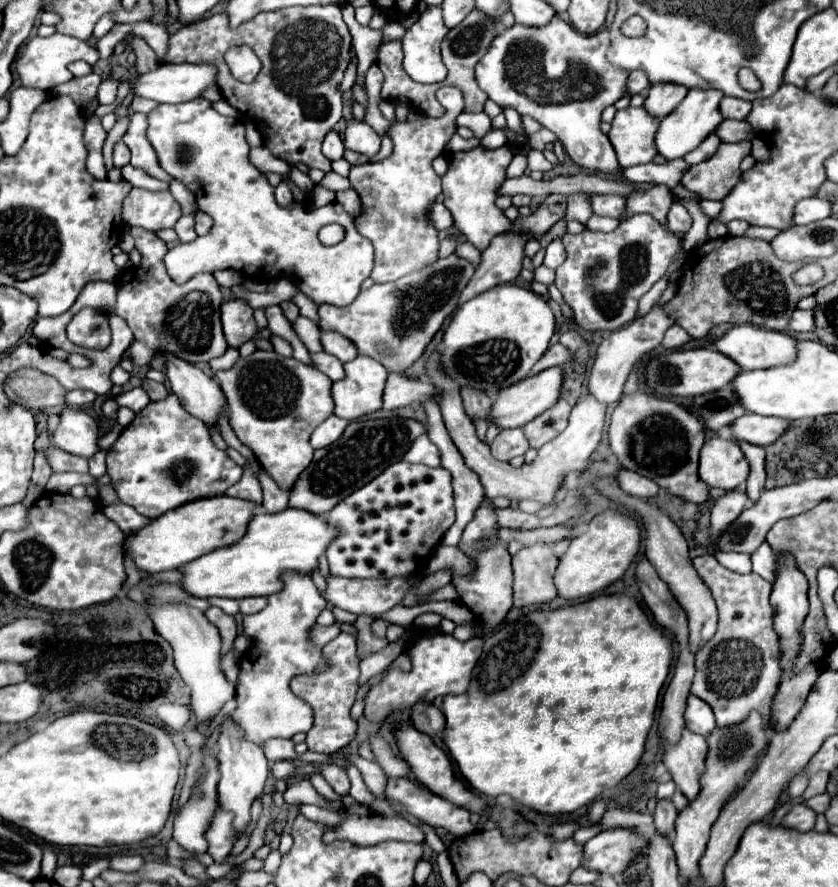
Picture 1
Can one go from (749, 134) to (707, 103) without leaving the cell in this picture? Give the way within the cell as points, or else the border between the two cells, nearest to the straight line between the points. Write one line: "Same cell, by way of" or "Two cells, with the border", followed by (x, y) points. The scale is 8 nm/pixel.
Two cells, with the border (715, 133), (715, 131), (718, 129), (718, 126), (725, 119)

